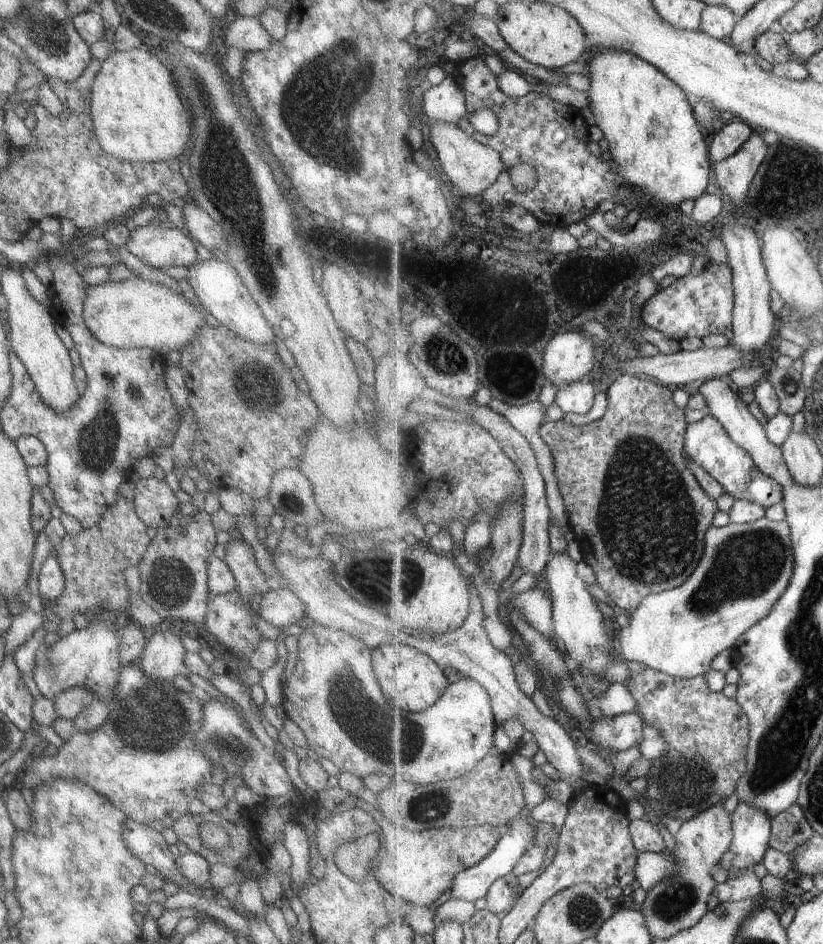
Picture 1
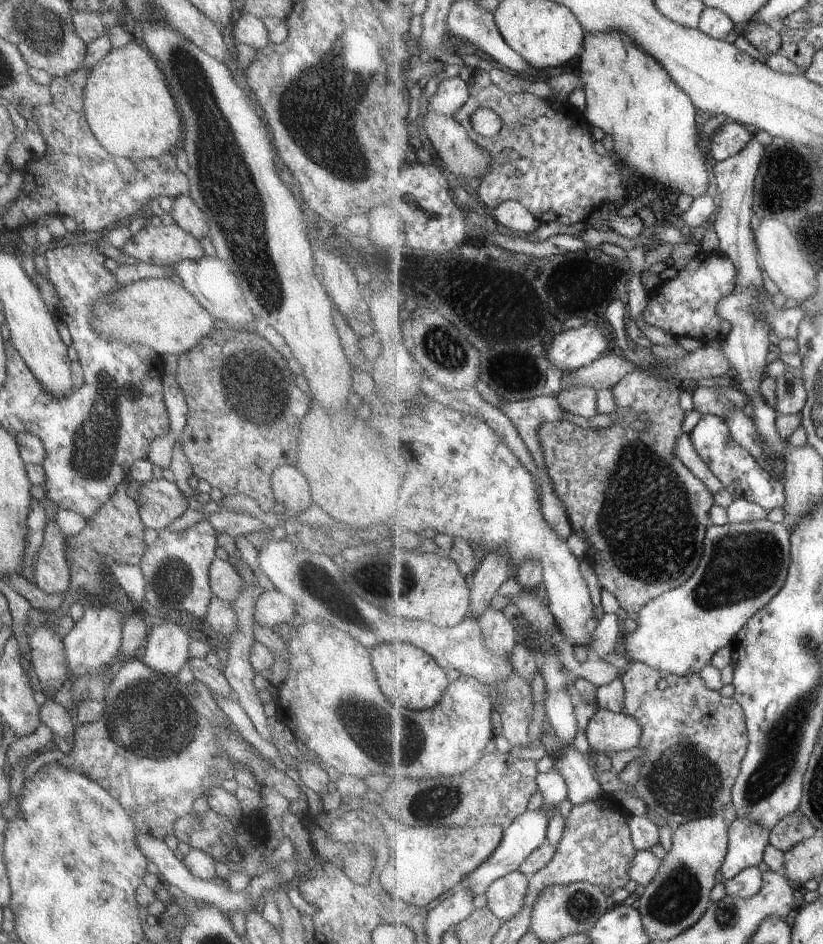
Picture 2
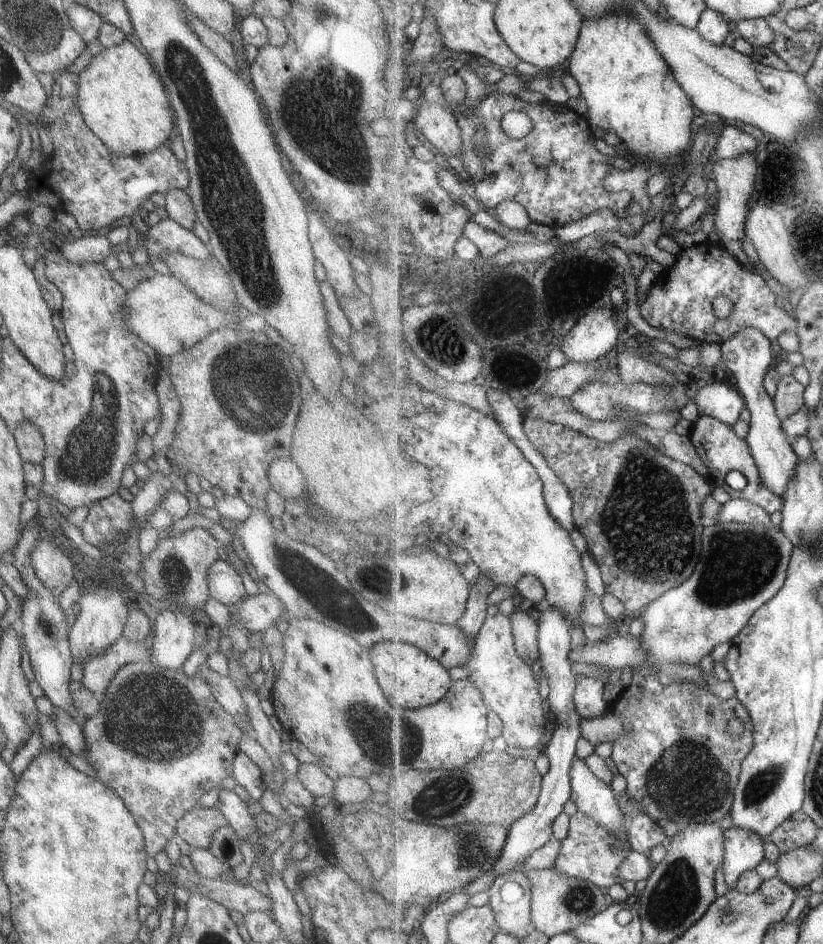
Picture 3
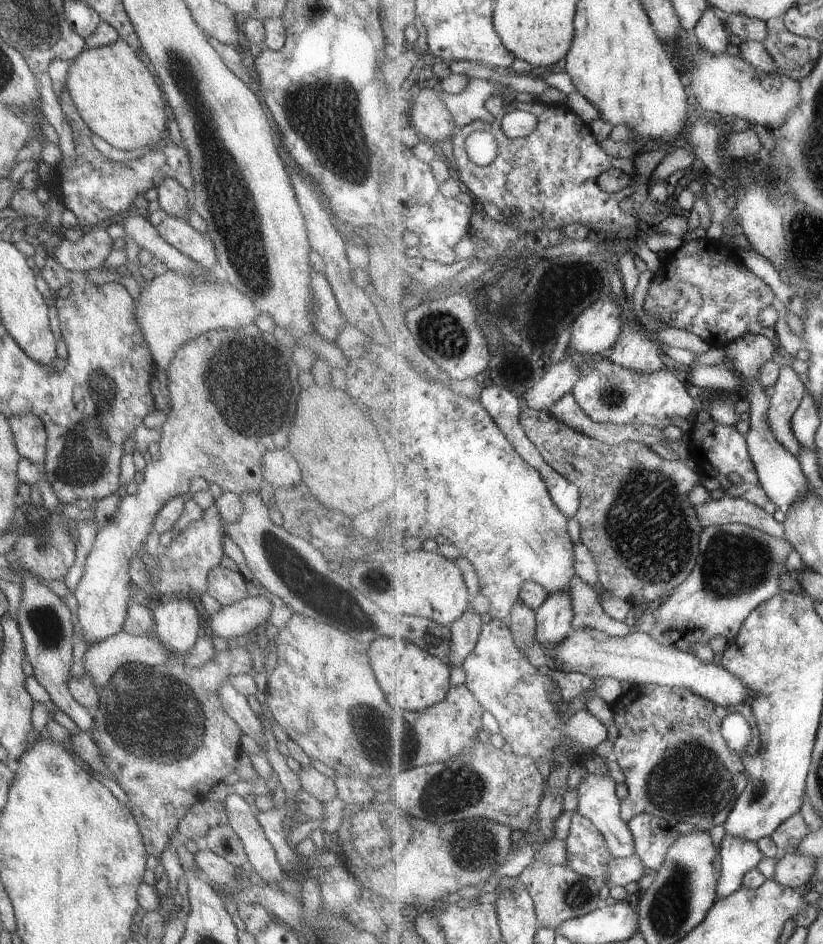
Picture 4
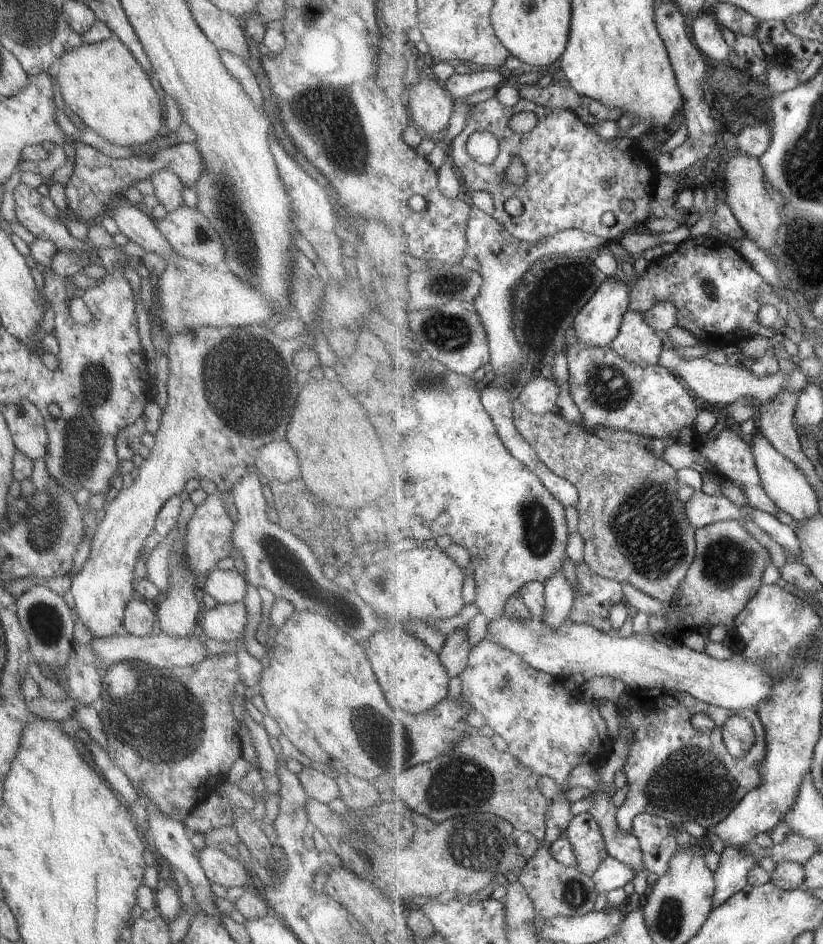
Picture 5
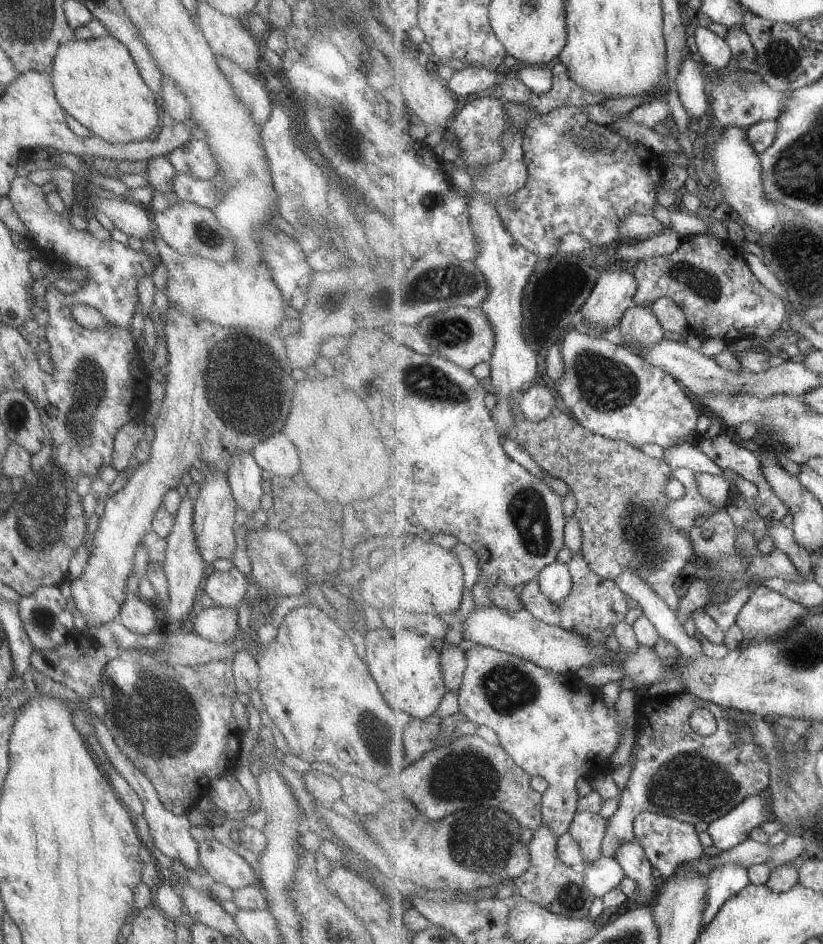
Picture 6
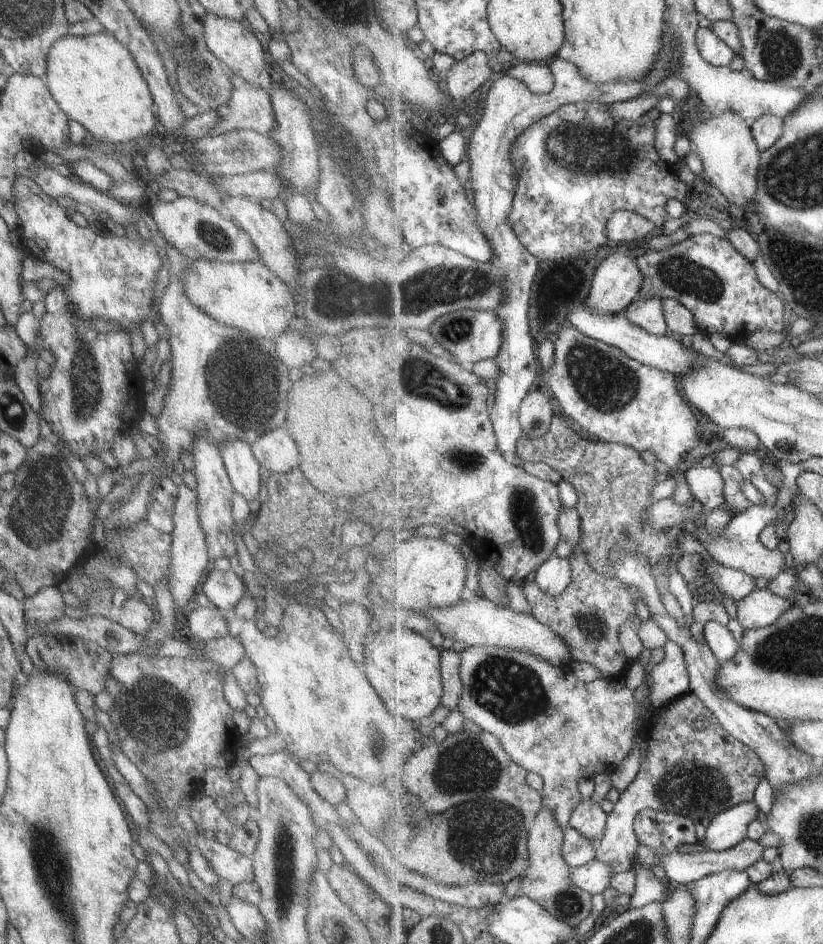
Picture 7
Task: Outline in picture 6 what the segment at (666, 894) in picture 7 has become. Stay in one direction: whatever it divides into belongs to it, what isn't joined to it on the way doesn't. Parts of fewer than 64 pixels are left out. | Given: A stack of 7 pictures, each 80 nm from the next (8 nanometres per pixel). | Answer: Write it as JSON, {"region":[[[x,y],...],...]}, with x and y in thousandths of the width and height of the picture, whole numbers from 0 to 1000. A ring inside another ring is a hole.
{"region":[[[772,888],[748,903],[748,910],[756,915],[759,926],[773,933],[778,947],[775,958],[787,958],[801,939],[800,931],[793,928],[796,922],[786,909],[781,895]]]}

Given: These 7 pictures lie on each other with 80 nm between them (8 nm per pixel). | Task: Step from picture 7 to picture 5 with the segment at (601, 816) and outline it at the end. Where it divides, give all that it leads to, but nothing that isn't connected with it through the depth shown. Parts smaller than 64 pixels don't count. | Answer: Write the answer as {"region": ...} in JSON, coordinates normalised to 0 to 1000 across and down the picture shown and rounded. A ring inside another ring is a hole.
{"region":[[[716,859],[699,863],[688,879],[688,886],[696,895],[701,910],[701,919],[708,923],[712,927],[721,929],[731,917],[733,912],[741,907],[736,897],[734,883],[731,882],[724,867]]]}

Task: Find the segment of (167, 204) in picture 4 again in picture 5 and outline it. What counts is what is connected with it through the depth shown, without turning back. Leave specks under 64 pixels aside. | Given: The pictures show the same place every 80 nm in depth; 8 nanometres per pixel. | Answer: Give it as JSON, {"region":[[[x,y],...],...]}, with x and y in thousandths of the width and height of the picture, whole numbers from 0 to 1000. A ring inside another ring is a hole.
{"region":[[[193,179],[185,182],[179,189],[186,196],[187,209],[198,218],[200,225],[213,222],[221,216],[221,193],[203,179]]]}

